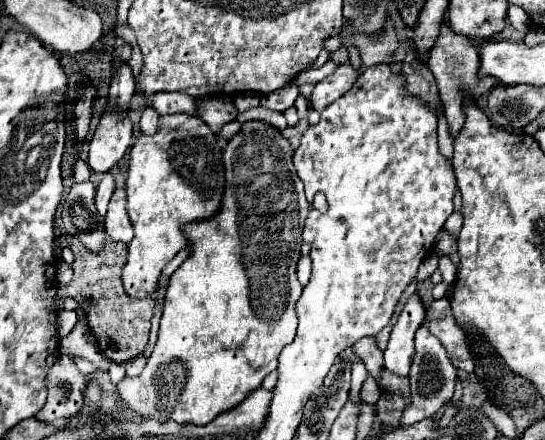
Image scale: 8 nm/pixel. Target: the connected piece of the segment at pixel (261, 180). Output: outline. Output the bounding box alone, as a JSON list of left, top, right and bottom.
[116,120,326,424]

